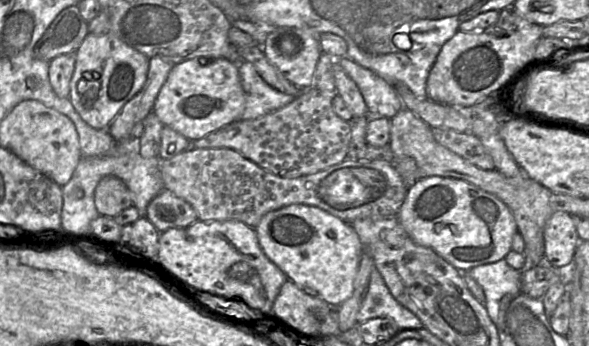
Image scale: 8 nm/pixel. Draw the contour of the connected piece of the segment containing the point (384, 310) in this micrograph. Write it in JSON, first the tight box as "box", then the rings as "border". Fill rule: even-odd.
{"box":[357,268,421,329],"border":[[[373,268],[368,292],[357,314],[357,324],[372,318],[392,319],[400,329],[421,329],[421,320],[391,294],[380,272]]]}

